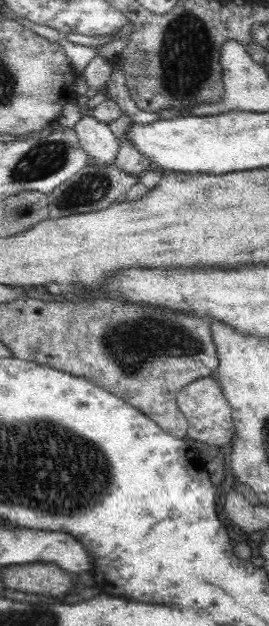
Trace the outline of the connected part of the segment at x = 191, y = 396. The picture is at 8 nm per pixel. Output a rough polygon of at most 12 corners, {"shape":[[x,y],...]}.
{"shape":[[214,375],[190,382],[177,402],[192,441],[222,447],[236,433]]}

